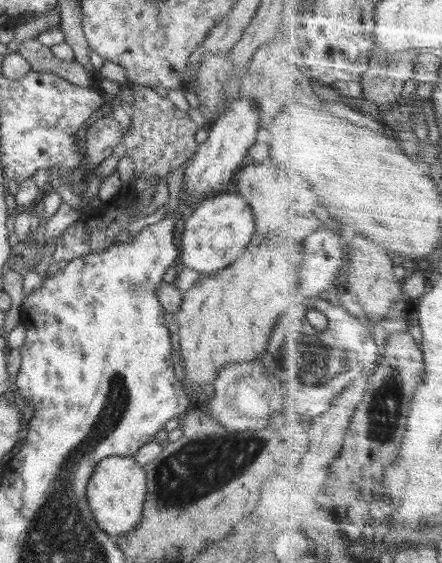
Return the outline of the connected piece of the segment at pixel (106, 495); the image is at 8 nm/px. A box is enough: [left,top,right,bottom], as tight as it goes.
[86,456,146,538]

